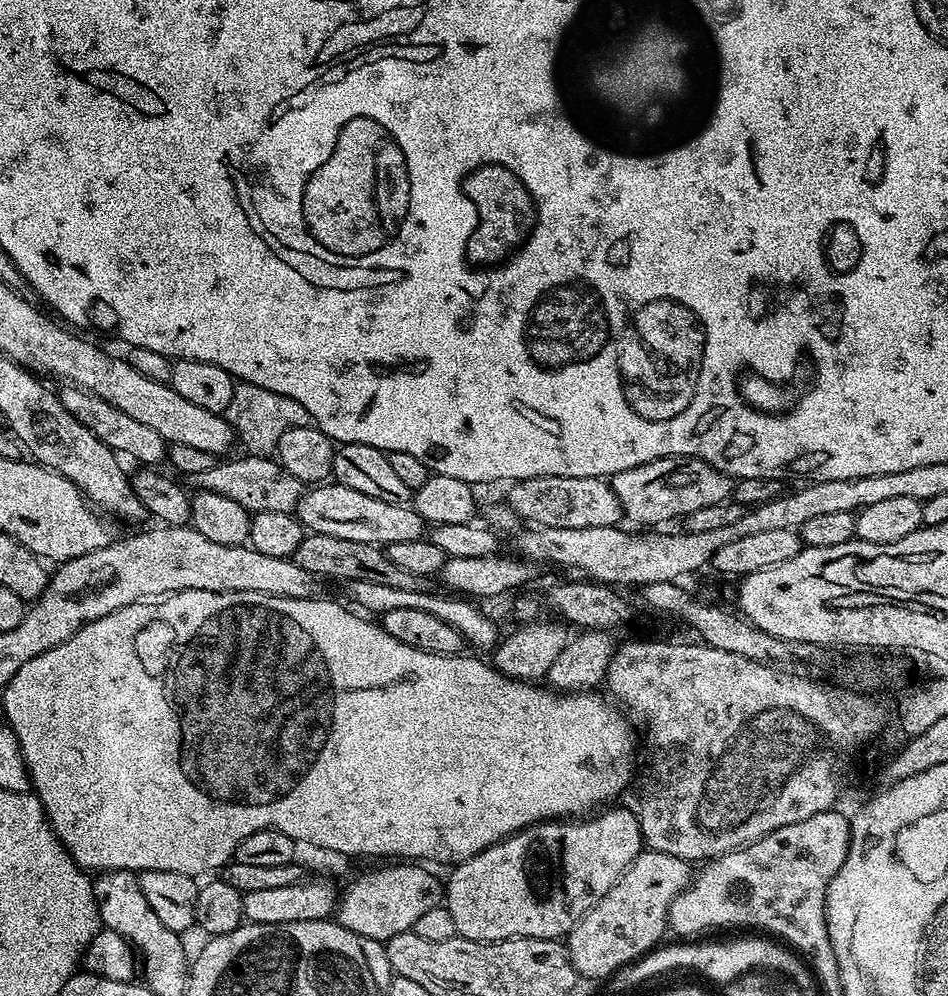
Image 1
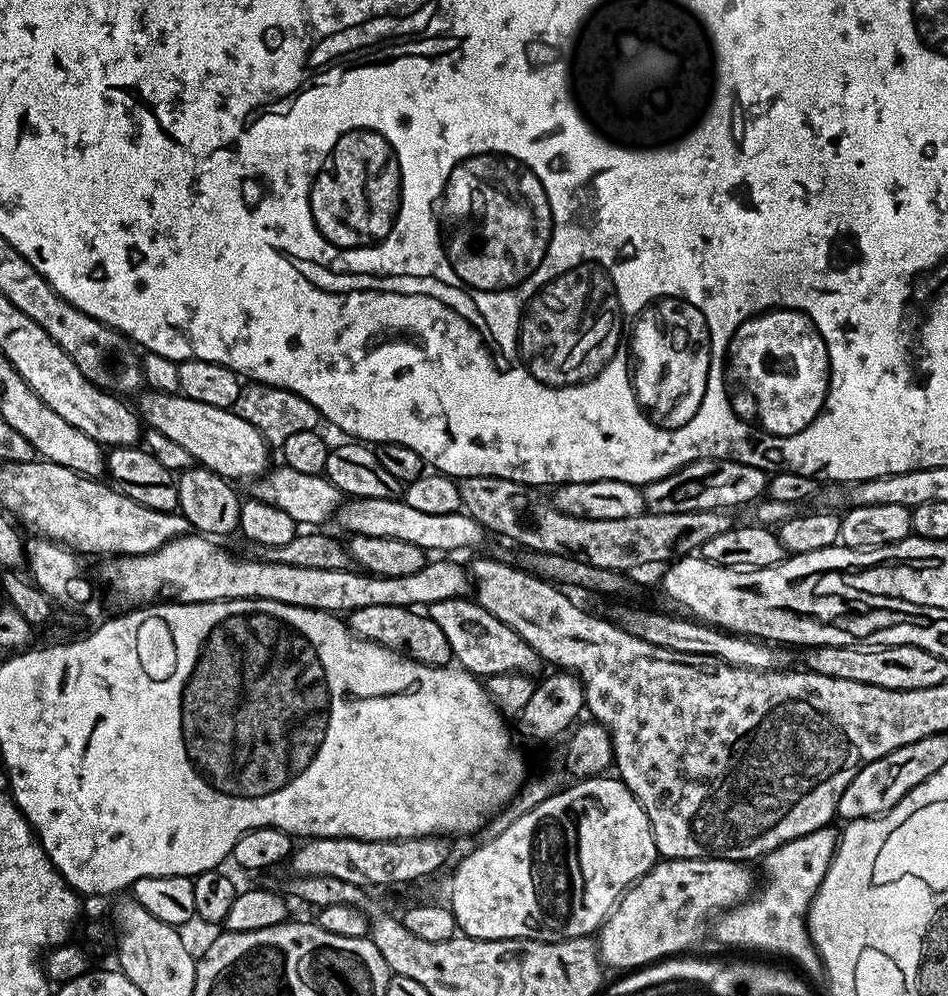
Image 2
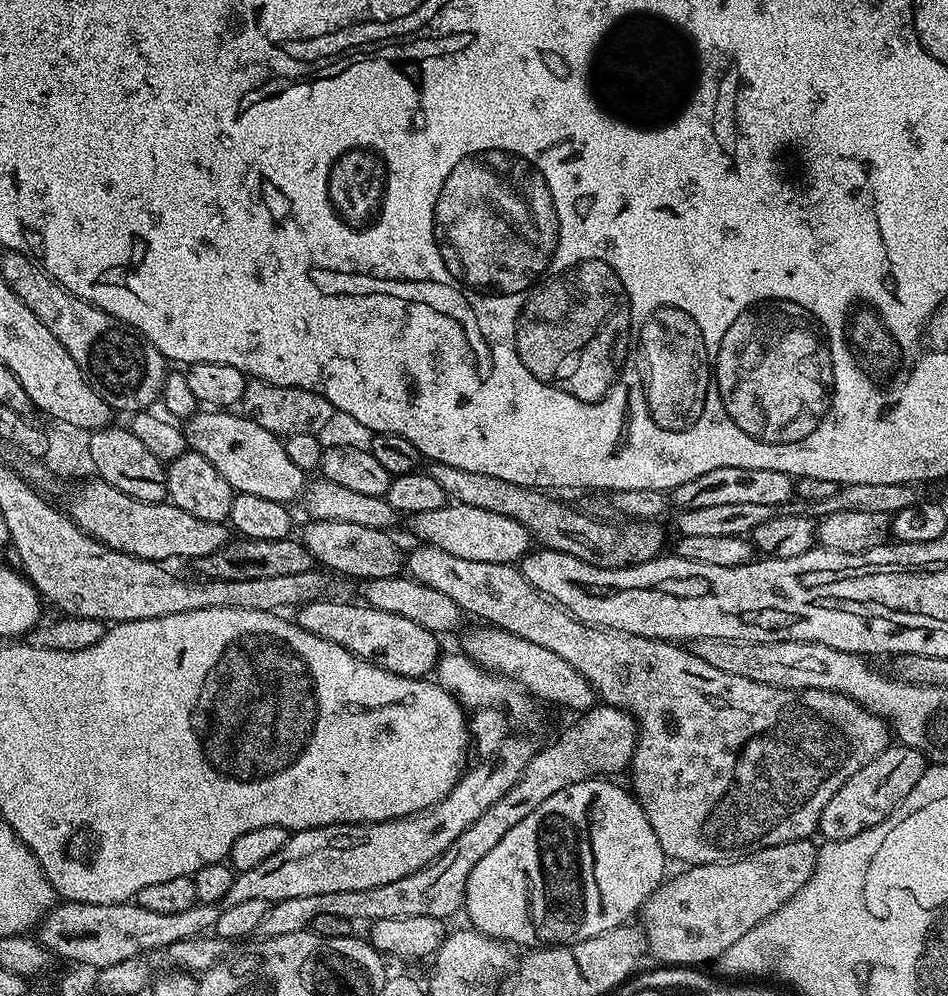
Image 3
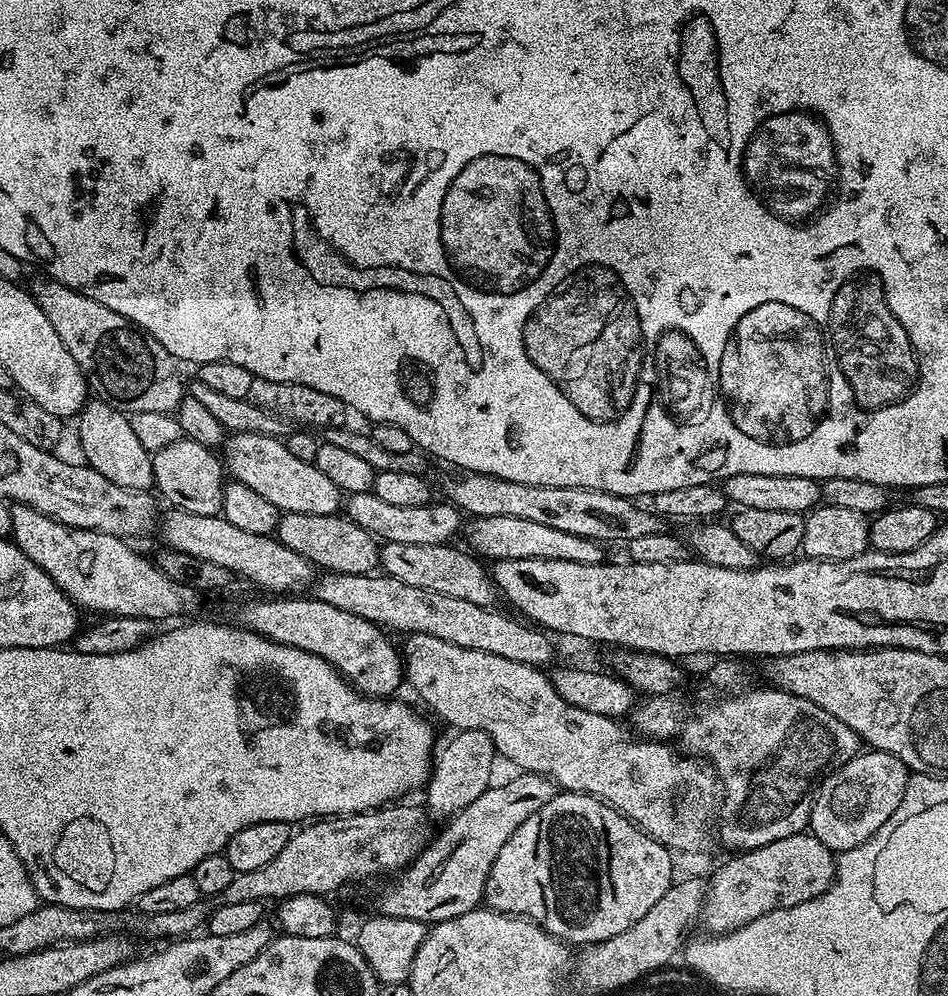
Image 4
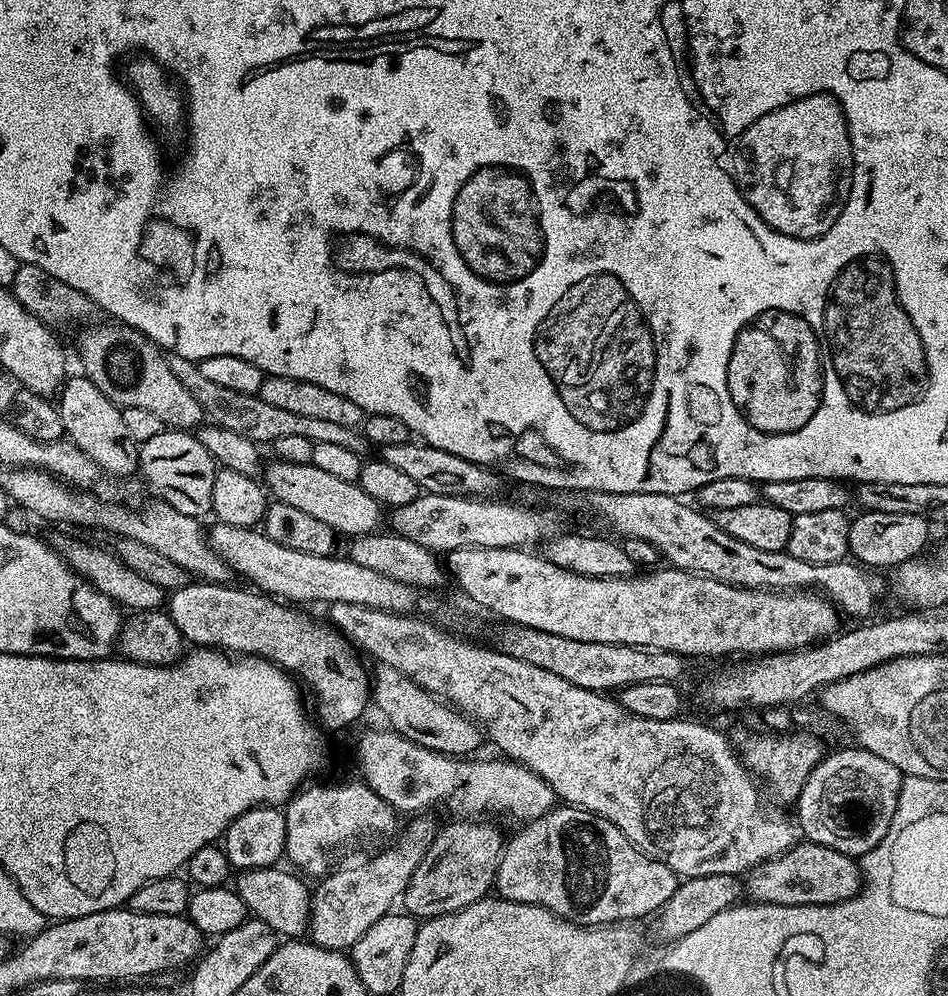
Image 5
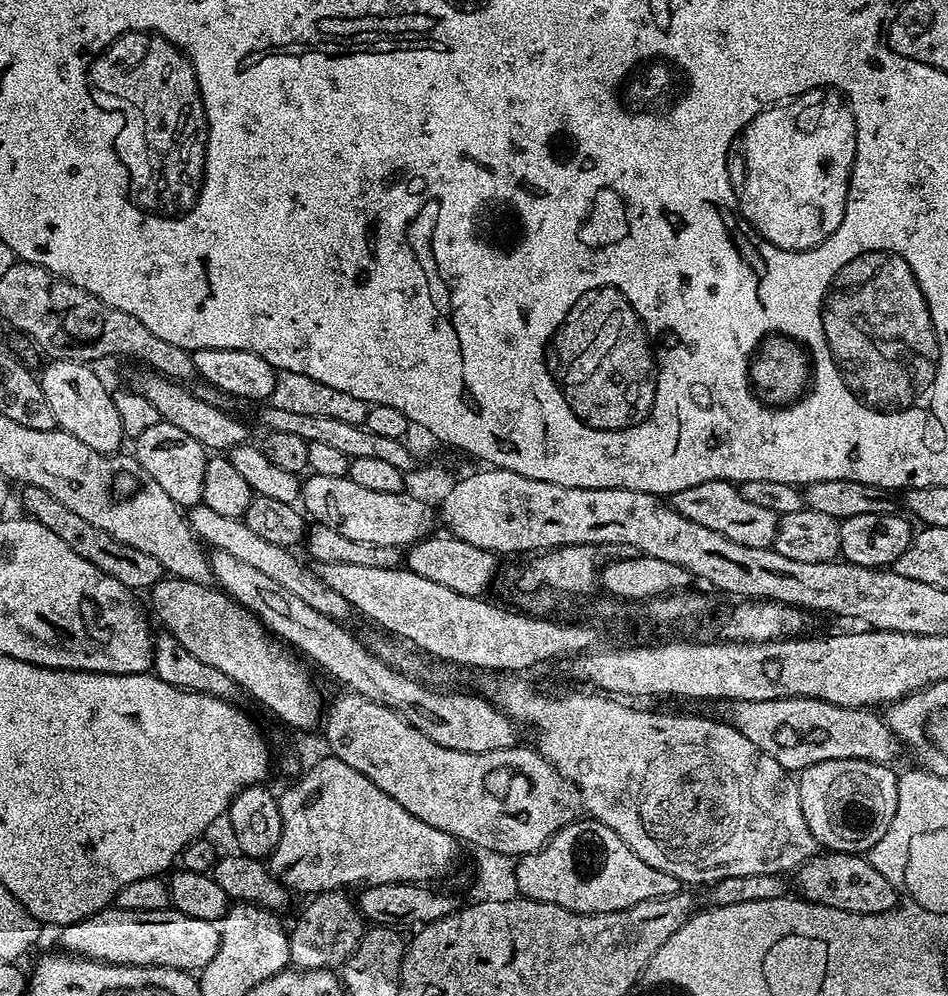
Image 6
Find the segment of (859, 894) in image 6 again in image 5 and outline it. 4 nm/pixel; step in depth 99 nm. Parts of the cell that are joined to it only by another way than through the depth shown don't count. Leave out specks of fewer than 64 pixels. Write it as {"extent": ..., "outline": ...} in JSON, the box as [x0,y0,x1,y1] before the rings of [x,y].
{"extent":[743,842,862,906],"outline":[[[797,842],[785,850],[782,855],[756,865],[751,872],[747,873],[743,886],[747,899],[758,904],[773,904],[774,906],[841,904],[859,894],[862,887],[862,877],[860,865],[853,857],[842,854],[838,850],[830,850],[821,844]]]}

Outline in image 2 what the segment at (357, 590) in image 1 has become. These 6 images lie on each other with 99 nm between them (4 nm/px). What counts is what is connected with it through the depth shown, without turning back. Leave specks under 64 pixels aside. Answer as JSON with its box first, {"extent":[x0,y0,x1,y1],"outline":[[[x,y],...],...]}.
{"extent":[426,596,542,678],"outline":[[[459,596],[446,602],[434,602],[427,605],[426,615],[446,634],[446,642],[450,642],[455,663],[466,672],[477,678],[487,678],[506,674],[507,672],[523,672],[536,674],[542,667],[540,655],[506,622],[498,622],[490,610],[486,610],[475,599]]]}

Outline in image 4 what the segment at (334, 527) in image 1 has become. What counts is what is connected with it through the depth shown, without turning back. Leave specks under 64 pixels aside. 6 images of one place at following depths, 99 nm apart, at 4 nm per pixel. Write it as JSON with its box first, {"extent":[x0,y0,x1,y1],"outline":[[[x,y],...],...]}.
{"extent":[467,516,606,564],"outline":[[[478,516],[471,523],[472,525],[468,528],[469,545],[467,544],[467,547],[477,557],[488,562],[514,558],[538,558],[539,560],[602,564],[606,560],[605,545],[601,541],[582,538],[578,534],[566,534],[566,530],[554,530],[554,526],[542,526],[542,522],[530,522],[530,518]]]}

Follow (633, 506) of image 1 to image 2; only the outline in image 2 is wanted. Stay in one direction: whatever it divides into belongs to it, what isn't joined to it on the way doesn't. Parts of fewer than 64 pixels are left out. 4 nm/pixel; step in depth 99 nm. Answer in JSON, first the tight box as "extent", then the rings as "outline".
{"extent":[642,460,769,512],"outline":[[[696,460],[661,480],[643,485],[642,491],[650,512],[735,510],[739,504],[755,505],[767,493],[769,479],[769,473],[758,466],[746,466],[733,460]]]}

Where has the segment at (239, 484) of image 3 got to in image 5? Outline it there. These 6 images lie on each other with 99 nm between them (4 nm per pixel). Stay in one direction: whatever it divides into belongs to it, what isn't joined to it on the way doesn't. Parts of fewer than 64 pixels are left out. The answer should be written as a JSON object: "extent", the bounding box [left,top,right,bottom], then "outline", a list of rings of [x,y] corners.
{"extent":[262,459,382,537],"outline":[[[273,459],[272,465],[265,467],[262,480],[267,491],[276,500],[286,502],[290,506],[298,506],[298,510],[310,514],[314,518],[326,522],[341,537],[367,536],[379,529],[382,506],[366,490],[362,490],[357,482],[342,482],[338,478],[318,470],[318,466],[295,464],[285,460]]]}

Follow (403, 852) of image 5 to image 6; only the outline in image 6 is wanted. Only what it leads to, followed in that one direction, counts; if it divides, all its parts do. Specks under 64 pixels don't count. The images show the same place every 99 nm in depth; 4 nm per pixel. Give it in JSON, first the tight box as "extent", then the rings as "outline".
{"extent":[288,890,366,970],"outline":[[[344,890],[321,892],[313,895],[312,900],[300,912],[296,925],[288,932],[290,942],[290,961],[301,970],[309,968],[327,968],[336,970],[350,958],[365,934],[366,924],[359,907],[348,897]]]}

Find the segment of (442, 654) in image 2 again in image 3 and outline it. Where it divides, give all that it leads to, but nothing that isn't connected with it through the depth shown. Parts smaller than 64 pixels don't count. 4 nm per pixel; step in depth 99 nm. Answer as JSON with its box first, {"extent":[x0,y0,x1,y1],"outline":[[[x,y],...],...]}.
{"extent":[294,598,442,680],"outline":[[[331,598],[315,600],[300,605],[294,622],[302,626],[302,630],[310,630],[310,634],[318,634],[318,638],[326,638],[326,642],[334,642],[358,658],[406,678],[419,680],[427,677],[442,655],[436,641],[439,640],[437,633],[426,630],[426,626],[418,626],[418,622],[410,622],[410,618],[389,614],[386,610],[374,610],[363,602],[343,604]]]}

